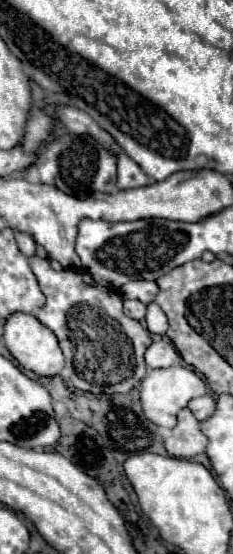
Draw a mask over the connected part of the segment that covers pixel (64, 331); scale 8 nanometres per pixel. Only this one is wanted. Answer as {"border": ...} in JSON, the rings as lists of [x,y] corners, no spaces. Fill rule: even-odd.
{"border":[[[33,255],[29,265],[47,299],[45,305],[35,311],[35,317],[59,339],[65,355],[63,377],[67,377],[77,389],[93,395],[127,393],[139,385],[147,373],[143,353],[153,339],[147,327],[123,313],[119,291],[111,289],[109,295],[109,287],[95,283],[93,277],[81,269],[55,271],[49,261],[39,255]]]}

